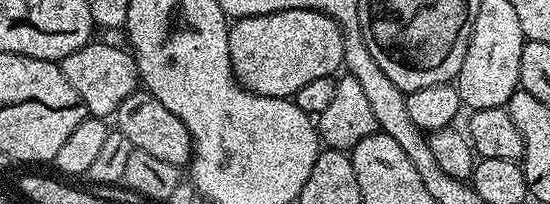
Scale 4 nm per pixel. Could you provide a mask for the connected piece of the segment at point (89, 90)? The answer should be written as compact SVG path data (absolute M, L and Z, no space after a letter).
M91 42L76 50L76 54L68 54L60 61L64 78L72 85L72 90L80 94L80 102L87 113L99 118L110 118L117 113L120 102L128 98L128 94L139 91L138 67L133 55L125 47L117 48L101 42Z

